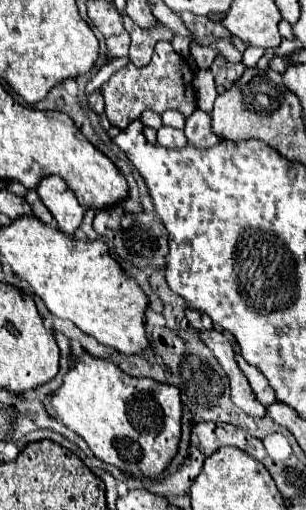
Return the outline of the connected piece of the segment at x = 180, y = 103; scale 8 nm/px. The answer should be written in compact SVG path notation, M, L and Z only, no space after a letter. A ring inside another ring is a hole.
M160 41L154 48L153 57L146 67L136 67L136 65L126 65L124 69L116 71L102 87L102 95L106 99L106 115L114 127L126 129L132 121L140 117L142 111L152 109L156 113L164 113L168 109L178 109L186 117L192 115L196 109L196 99L194 99L194 87L192 79L194 73L190 71L188 63L184 63L184 73L182 73L182 57L172 49L170 41Z

